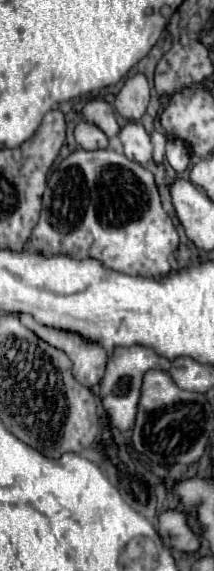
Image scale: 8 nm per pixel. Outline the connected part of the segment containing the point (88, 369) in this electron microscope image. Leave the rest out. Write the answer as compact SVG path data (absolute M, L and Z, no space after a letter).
M20 313L18 317L42 341L50 343L56 349L62 349L72 359L72 365L74 365L72 371L74 371L74 377L78 379L78 383L82 383L86 387L94 387L102 381L104 371L106 371L106 361L108 361L106 349L102 345L86 341L78 333L70 333L70 331L40 325L40 323L34 321L32 315Z

